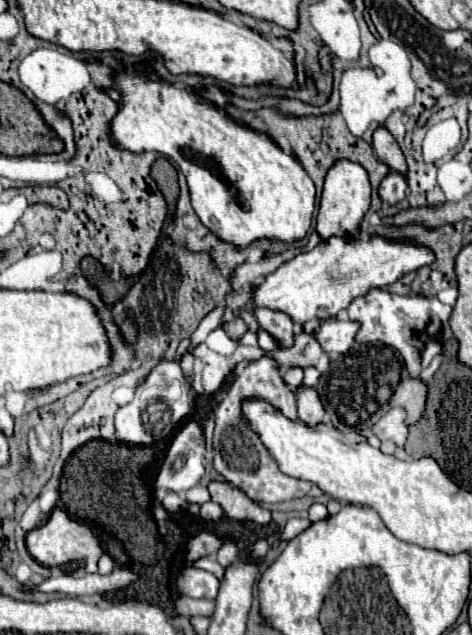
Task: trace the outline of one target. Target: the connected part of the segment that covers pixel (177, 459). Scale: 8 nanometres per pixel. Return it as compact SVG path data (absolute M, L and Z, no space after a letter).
M188 421L174 437L156 475L156 489L180 493L200 481L204 475L204 445L202 441L192 441L192 435L202 437L198 421Z

